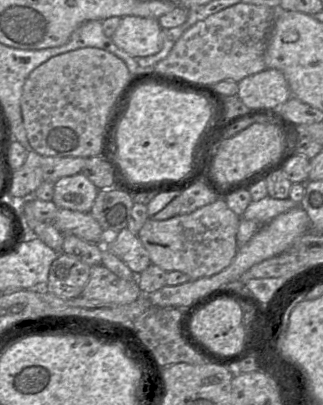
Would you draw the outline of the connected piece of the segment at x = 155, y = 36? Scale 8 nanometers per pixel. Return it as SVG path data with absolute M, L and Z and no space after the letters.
M124 16L111 39L133 58L148 57L162 49L162 28L158 19Z

